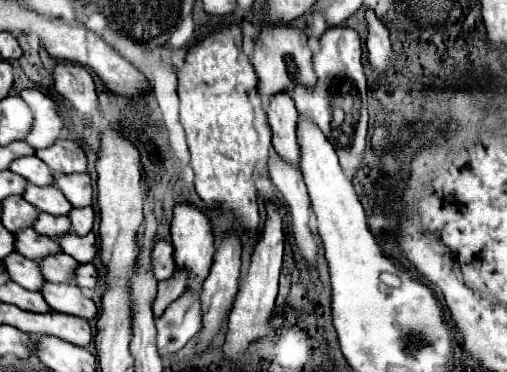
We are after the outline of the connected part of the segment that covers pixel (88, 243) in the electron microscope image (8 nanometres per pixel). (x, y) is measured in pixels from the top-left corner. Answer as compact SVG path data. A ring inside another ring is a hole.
M68 231L66 235L58 235L58 245L62 247L64 253L68 253L70 257L74 257L78 263L90 263L96 253L96 235L88 233L88 235L76 235L74 231Z

